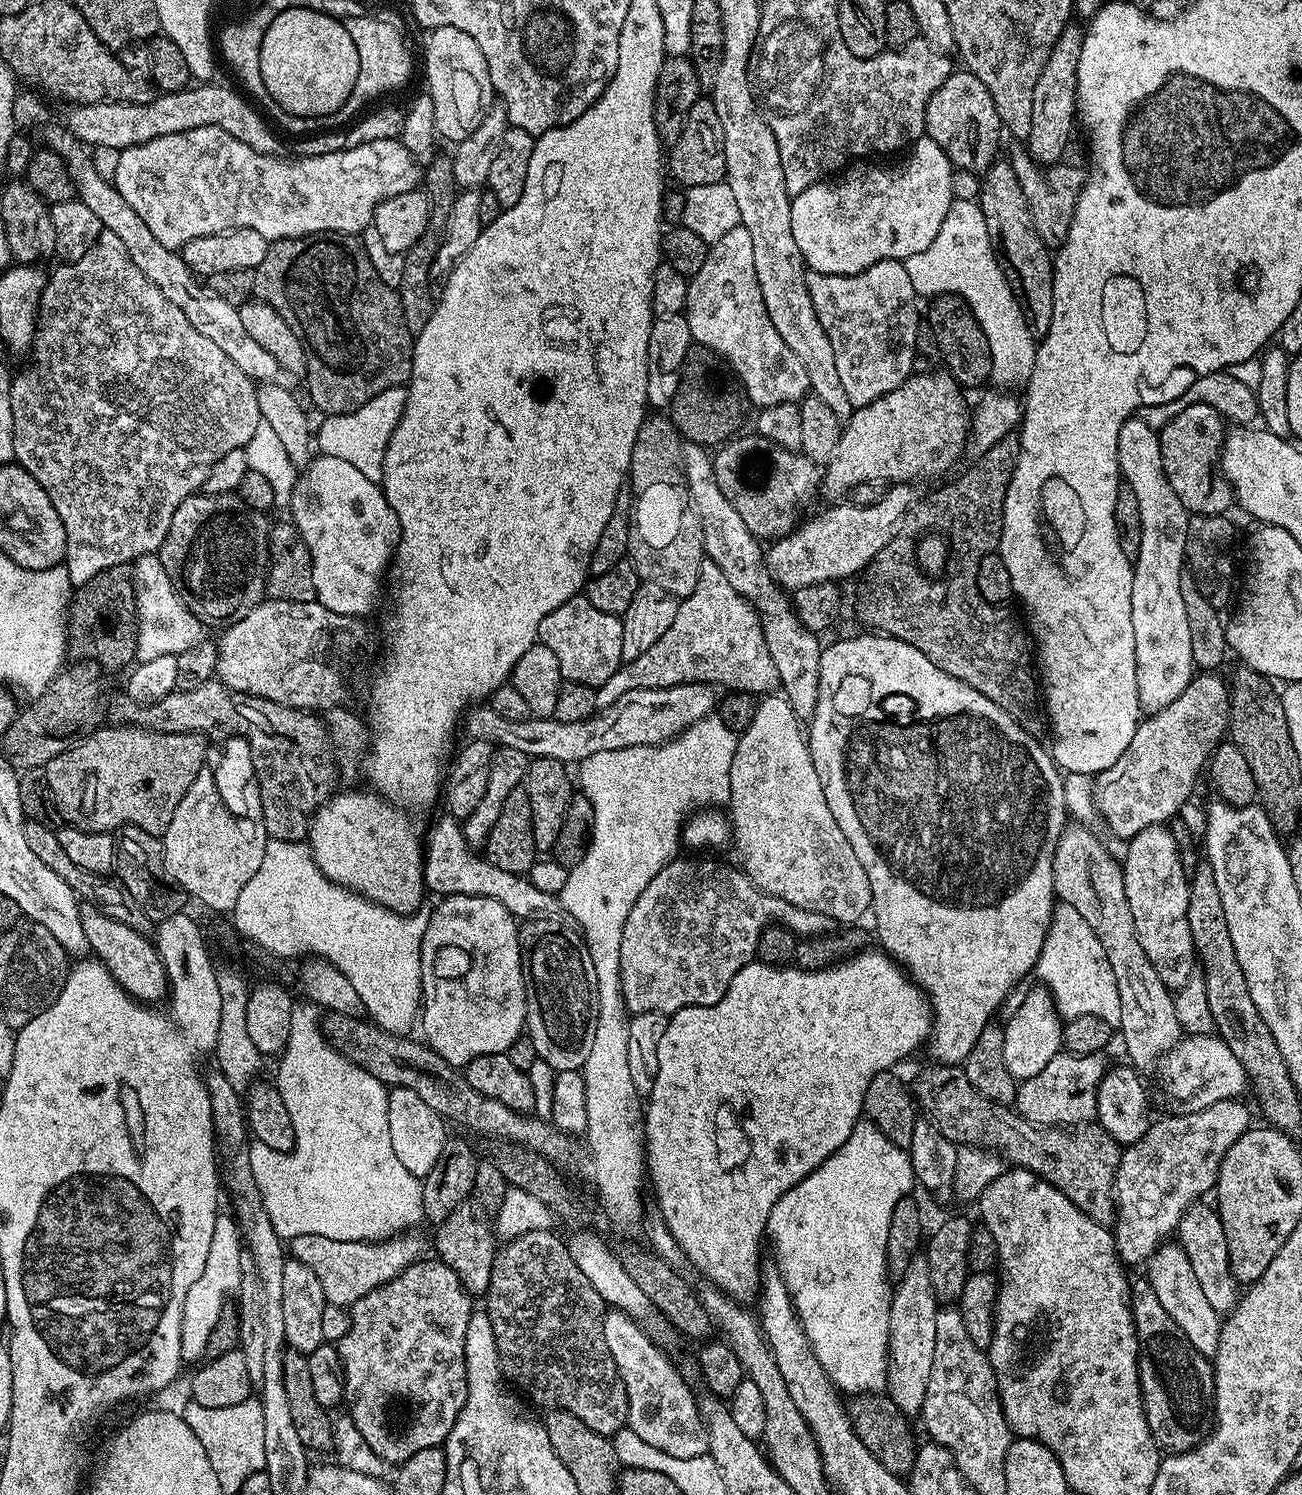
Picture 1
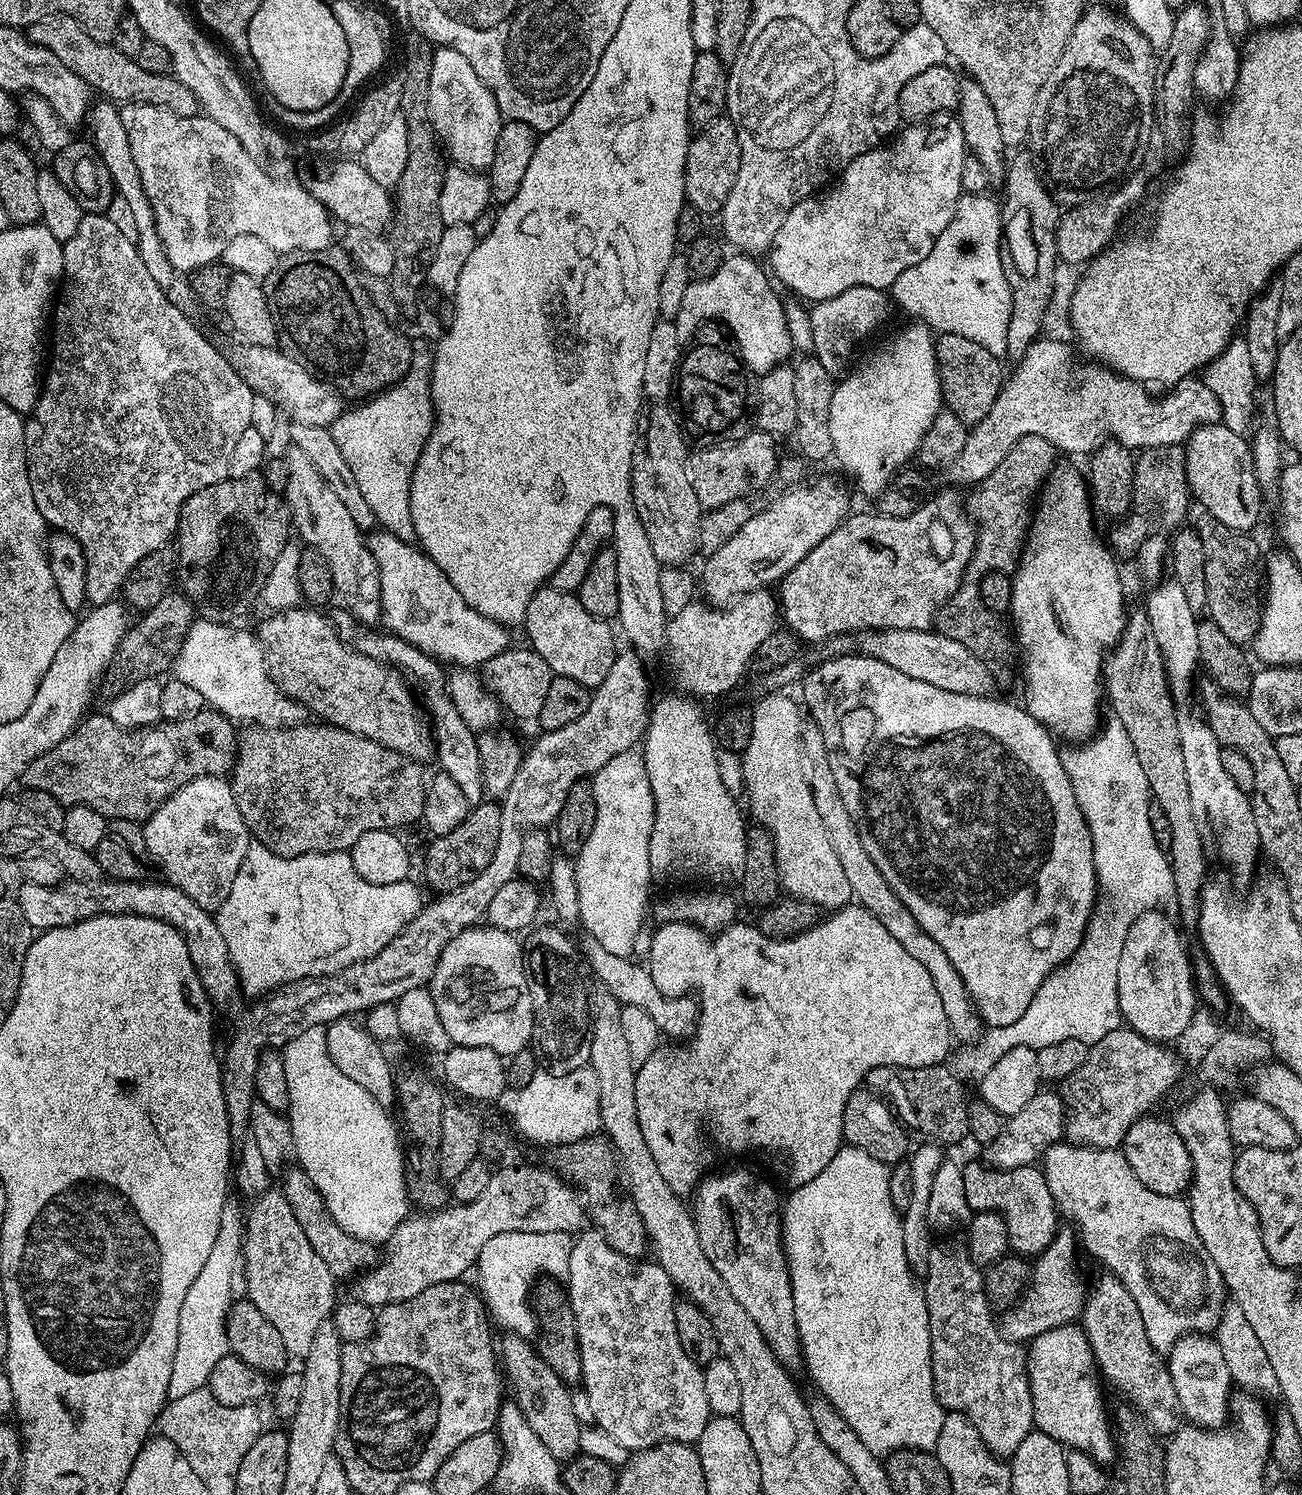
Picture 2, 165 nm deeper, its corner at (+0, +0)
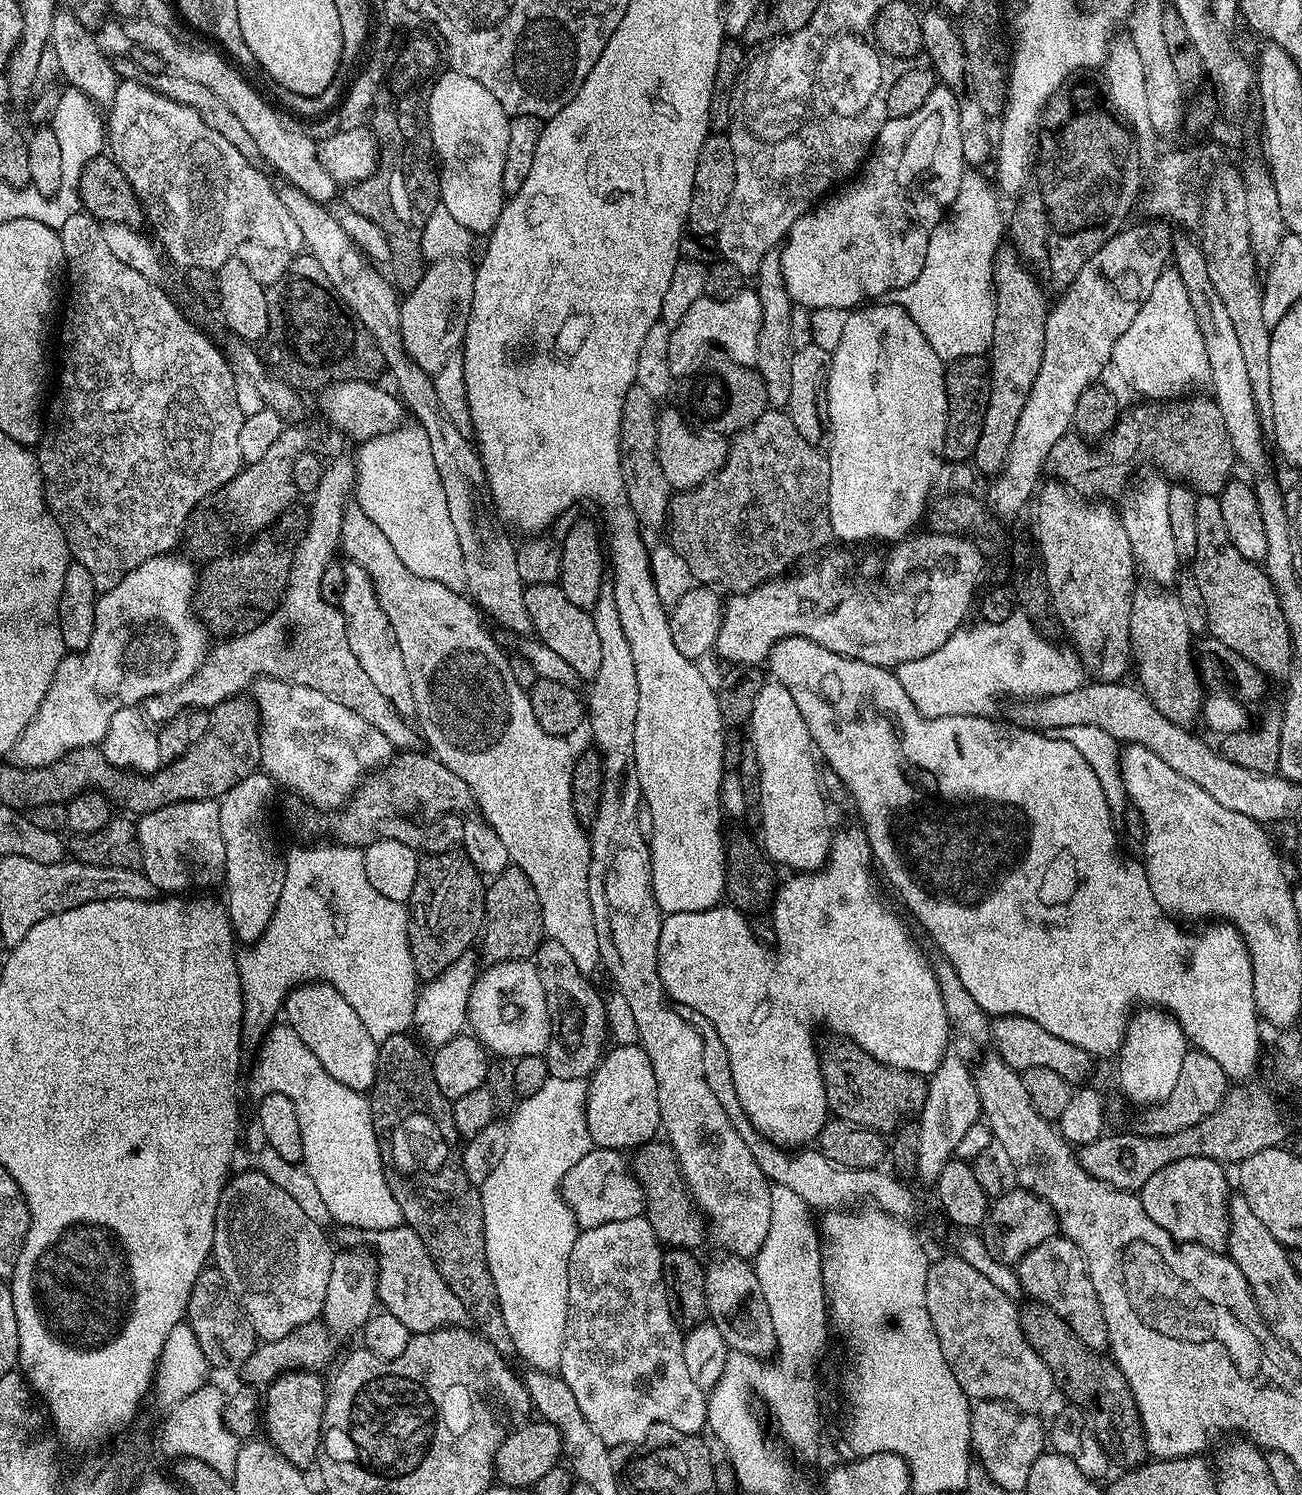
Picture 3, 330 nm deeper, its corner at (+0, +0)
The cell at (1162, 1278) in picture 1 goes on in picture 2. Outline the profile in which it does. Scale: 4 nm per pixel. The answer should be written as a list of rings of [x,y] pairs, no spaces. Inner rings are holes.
[[[1193,1334],[1182,1337],[1172,1348],[1166,1363],[1170,1370],[1170,1378],[1174,1382],[1174,1390],[1178,1390],[1178,1402],[1180,1411],[1185,1417],[1188,1416],[1193,1425],[1217,1429],[1223,1428],[1230,1420],[1230,1401],[1233,1399],[1234,1381],[1230,1369],[1226,1367],[1226,1358],[1222,1358],[1222,1350],[1215,1339],[1208,1334]]]

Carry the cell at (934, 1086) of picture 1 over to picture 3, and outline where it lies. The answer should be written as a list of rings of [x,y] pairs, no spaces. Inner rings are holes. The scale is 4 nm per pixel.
[[[832,1038],[825,1048],[823,1045],[820,1052],[820,1073],[824,1079],[829,1113],[833,1117],[849,1120],[851,1124],[871,1128],[873,1132],[883,1133],[884,1128],[895,1129],[901,1122],[915,1117],[928,1097],[928,1080],[921,1073],[908,1072],[905,1068],[896,1067],[895,1063],[872,1056],[847,1038]]]

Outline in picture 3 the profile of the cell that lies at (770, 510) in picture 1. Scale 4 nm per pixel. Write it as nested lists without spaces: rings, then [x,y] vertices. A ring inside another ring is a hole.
[[[664,407],[659,409],[656,418],[658,462],[662,466],[662,474],[666,474],[666,482],[674,490],[697,488],[702,482],[709,480],[728,457],[729,441],[727,439],[715,434],[705,434],[695,427],[688,428],[689,421],[686,416],[685,420],[678,409]]]

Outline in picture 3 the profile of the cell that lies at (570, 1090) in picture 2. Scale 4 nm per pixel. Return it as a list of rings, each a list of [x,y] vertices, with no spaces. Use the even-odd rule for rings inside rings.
[[[549,1078],[546,1086],[538,1090],[538,1094],[530,1094],[523,1097],[517,1103],[510,1116],[508,1129],[510,1130],[510,1146],[506,1146],[506,1155],[502,1162],[494,1166],[490,1178],[486,1178],[484,1184],[479,1185],[482,1198],[482,1214],[484,1215],[484,1241],[486,1242],[486,1262],[490,1266],[490,1274],[494,1278],[494,1286],[498,1290],[498,1302],[502,1306],[502,1318],[506,1318],[506,1328],[510,1330],[510,1338],[516,1347],[515,1355],[525,1360],[529,1369],[538,1369],[544,1372],[559,1373],[562,1362],[562,1346],[566,1334],[566,1322],[568,1321],[568,1263],[570,1262],[570,1250],[574,1250],[574,1242],[578,1235],[578,1225],[572,1208],[564,1201],[564,1195],[560,1193],[560,1180],[582,1158],[591,1152],[594,1145],[590,1138],[590,1130],[586,1126],[586,1106],[588,1105],[588,1086],[584,1080],[574,1078]]]

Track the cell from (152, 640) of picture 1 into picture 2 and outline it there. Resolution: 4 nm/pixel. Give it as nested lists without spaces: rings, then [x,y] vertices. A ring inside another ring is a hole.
[[[203,618],[193,619],[184,641],[180,643],[180,653],[172,661],[171,675],[194,686],[202,698],[207,701],[209,709],[221,712],[233,722],[241,722],[248,726],[259,726],[262,728],[286,728],[296,726],[306,716],[304,705],[297,704],[289,698],[276,681],[272,679],[269,661],[266,659],[266,648],[255,635],[252,636],[242,629],[220,623],[218,620],[205,620]]]

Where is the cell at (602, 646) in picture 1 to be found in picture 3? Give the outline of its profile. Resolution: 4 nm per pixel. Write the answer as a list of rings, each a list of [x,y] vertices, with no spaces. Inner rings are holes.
[[[556,584],[527,585],[524,597],[538,640],[554,650],[571,669],[576,670],[581,681],[591,681],[598,674],[598,666],[602,663],[602,642],[598,642],[591,611],[574,606],[574,602],[570,602],[570,598],[566,598],[566,594],[562,594]]]

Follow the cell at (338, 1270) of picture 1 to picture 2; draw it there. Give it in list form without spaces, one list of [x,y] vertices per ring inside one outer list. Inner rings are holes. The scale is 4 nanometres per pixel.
[[[532,1164],[497,1167],[476,1200],[456,1202],[443,1210],[412,1214],[401,1220],[388,1237],[388,1249],[383,1249],[378,1262],[355,1277],[351,1295],[363,1304],[383,1306],[414,1298],[414,1294],[422,1294],[422,1290],[438,1282],[461,1279],[463,1272],[479,1261],[482,1246],[498,1234],[579,1233],[586,1224],[584,1201],[565,1177],[548,1168],[535,1168]]]

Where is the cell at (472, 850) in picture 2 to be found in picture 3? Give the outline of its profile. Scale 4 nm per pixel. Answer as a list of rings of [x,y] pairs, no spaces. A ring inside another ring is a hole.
[[[438,852],[421,859],[414,890],[406,901],[408,941],[416,975],[421,981],[442,974],[461,954],[469,951],[475,936],[477,939],[484,918],[485,885],[480,880],[481,873],[464,854]]]

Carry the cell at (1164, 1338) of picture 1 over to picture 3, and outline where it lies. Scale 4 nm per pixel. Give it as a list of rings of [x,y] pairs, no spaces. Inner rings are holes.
[[[1063,1234],[1051,1236],[1049,1240],[1034,1246],[1034,1250],[1027,1252],[1015,1265],[1015,1270],[1016,1275],[1020,1278],[1021,1289],[1025,1293],[1029,1292],[1036,1299],[1036,1302],[1039,1302],[1043,1307],[1048,1308],[1054,1314],[1058,1314],[1058,1318],[1062,1318],[1066,1322],[1066,1326],[1070,1326],[1070,1330],[1074,1330],[1074,1334],[1078,1334],[1082,1343],[1097,1350],[1108,1348],[1108,1327],[1104,1321],[1102,1306],[1098,1302],[1094,1282],[1090,1282],[1088,1277],[1086,1258],[1073,1240],[1068,1239]]]

